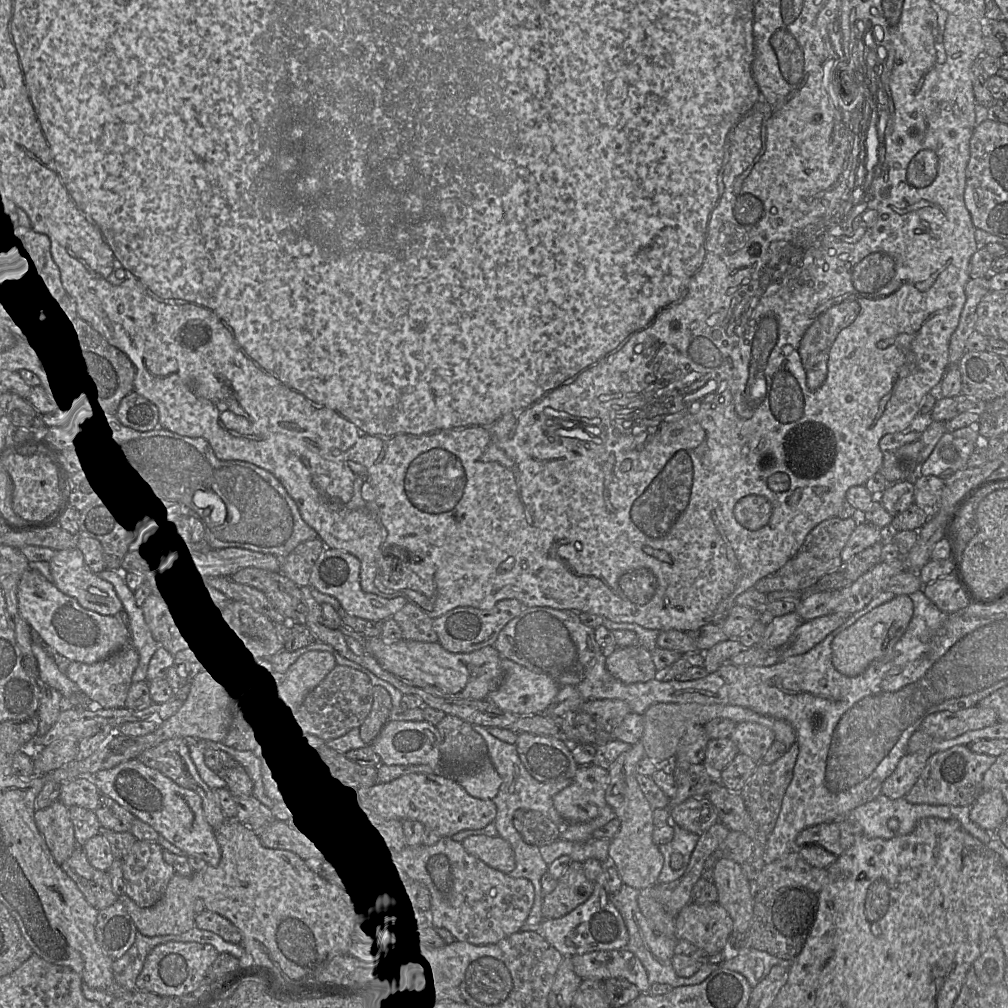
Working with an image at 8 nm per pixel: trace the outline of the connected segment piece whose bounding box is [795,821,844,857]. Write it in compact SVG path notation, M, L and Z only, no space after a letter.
M839 821L822 823L802 830L795 840L795 850L808 845L819 845L839 857L843 852L840 844Z

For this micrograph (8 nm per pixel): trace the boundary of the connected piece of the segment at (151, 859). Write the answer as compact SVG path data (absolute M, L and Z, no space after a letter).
M137 840L122 860L126 895L138 906L153 906L164 894L175 869L163 858L158 842Z

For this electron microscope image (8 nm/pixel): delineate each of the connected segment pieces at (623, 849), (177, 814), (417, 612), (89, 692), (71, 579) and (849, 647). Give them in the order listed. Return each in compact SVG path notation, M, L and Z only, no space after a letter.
M639 741L623 752L607 771L605 799L620 821L620 828L608 843L607 868L617 875L620 885L635 891L649 891L655 886L663 867L664 858L652 841L653 810L640 790L635 767L645 757Z
M138 759L128 760L114 768L99 771L92 780L101 795L113 799L137 819L150 825L160 836L181 849L186 856L200 857L210 866L219 864L221 850L214 829L205 819L202 800L196 792L180 787Z
M407 603L391 617L402 631L402 639L436 643L438 637L433 629L433 619L415 604Z
M129 642L117 652L96 663L70 662L64 673L93 705L102 708L123 708L132 684L132 675L138 666L138 662L138 652Z
M79 548L56 551L49 561L53 584L64 594L75 598L86 609L102 615L116 615L123 607L114 586L88 569Z
M897 595L860 617L832 641L832 663L837 671L848 677L863 673L876 659L889 652L906 631L913 615L909 595Z

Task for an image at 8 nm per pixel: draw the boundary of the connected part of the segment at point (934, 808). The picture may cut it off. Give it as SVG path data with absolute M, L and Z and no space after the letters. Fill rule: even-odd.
M880 794L874 800L853 809L844 819L857 822L862 828L862 834L866 837L882 839L891 839L896 836L909 834L915 829L920 820L927 817L955 819L960 822L969 834L987 845L993 838L994 834L984 830L971 820L970 809L969 806L912 804L905 798L891 799ZM890 818L896 818L899 821L899 827L897 830L891 830L888 827L888 821Z

